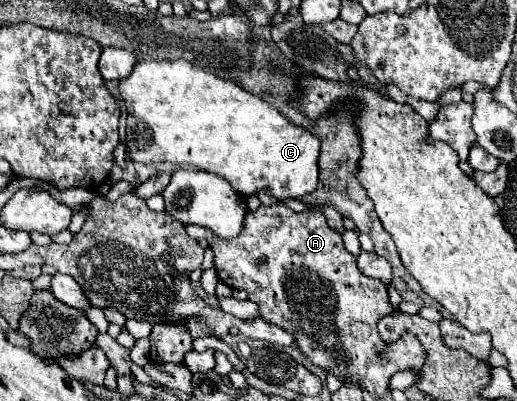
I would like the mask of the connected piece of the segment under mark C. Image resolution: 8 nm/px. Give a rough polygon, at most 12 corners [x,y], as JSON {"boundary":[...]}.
{"boundary":[[184,60],[120,80],[142,164],[316,190],[320,138]]}

